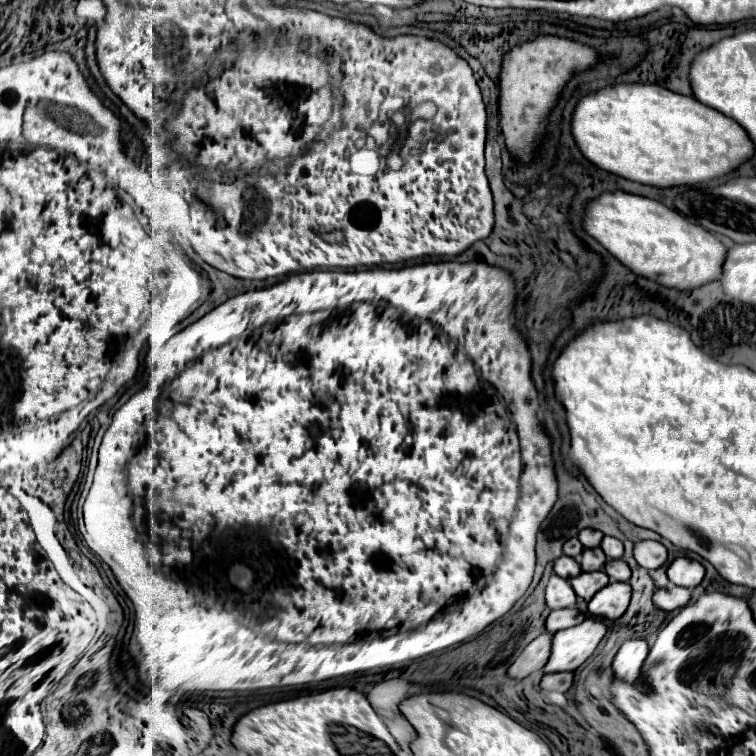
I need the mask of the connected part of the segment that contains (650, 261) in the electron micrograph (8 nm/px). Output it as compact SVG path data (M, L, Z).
M605 192L587 206L583 224L587 234L599 240L631 272L661 286L693 290L709 284L709 280L721 280L721 260L727 252L721 240L657 200L627 192Z

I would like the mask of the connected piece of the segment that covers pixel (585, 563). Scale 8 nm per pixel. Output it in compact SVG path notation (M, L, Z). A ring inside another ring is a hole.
M591 548L591 550L583 550L579 562L581 562L583 572L595 572L595 570L603 570L607 556L601 548Z

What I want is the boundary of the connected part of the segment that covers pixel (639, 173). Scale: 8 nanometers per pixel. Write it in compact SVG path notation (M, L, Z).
M617 84L581 98L573 112L573 136L583 156L595 166L621 178L657 188L693 186L727 176L755 154L755 144L735 120L721 116L721 112L691 96L675 94L657 84Z

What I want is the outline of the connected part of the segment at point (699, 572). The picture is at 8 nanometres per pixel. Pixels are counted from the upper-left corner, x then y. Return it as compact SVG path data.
M681 556L681 558L675 558L671 562L671 566L667 568L667 576L677 586L695 588L703 580L705 568L697 560L691 560L691 558Z

